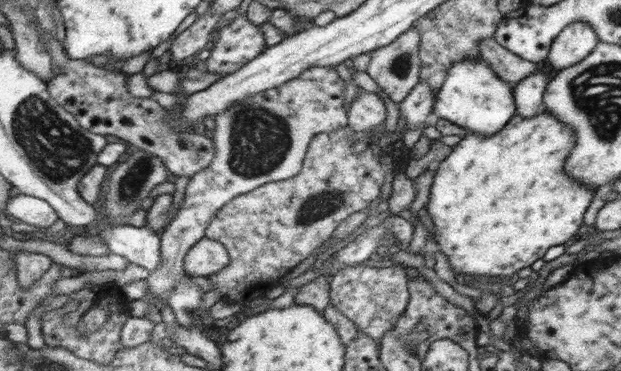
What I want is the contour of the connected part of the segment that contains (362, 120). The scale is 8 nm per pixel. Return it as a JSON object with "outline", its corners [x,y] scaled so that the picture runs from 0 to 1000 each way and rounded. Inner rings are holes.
{"outline":[[[593,248],[573,256],[560,294],[560,340],[567,350],[597,350],[607,342],[622,318],[617,275]]]}

